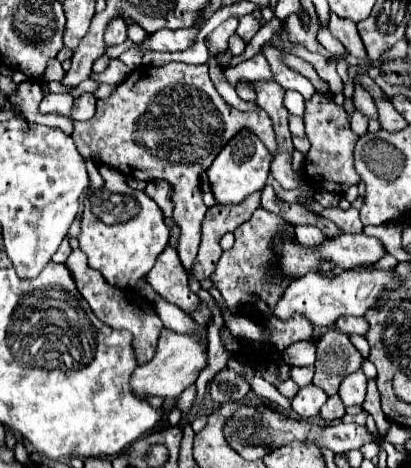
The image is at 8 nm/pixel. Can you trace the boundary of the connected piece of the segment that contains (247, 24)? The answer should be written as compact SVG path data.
M247 16L239 18L237 36L239 36L243 42L249 42L249 40L255 36L255 32L257 32L257 30L259 30L259 22L257 22L255 18L247 18Z

